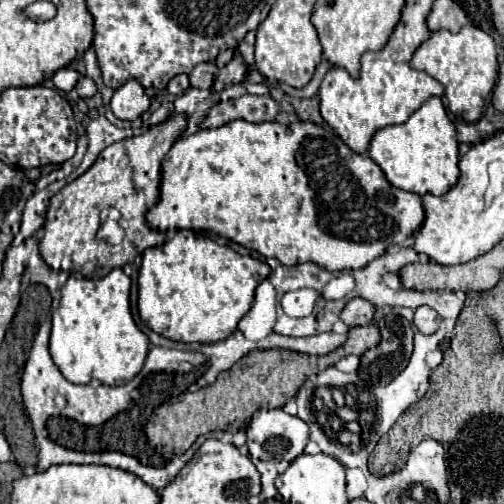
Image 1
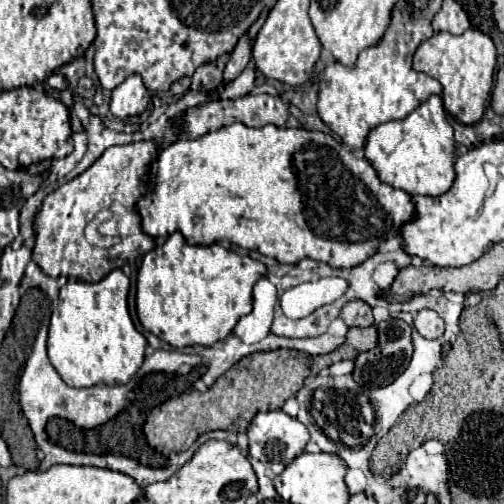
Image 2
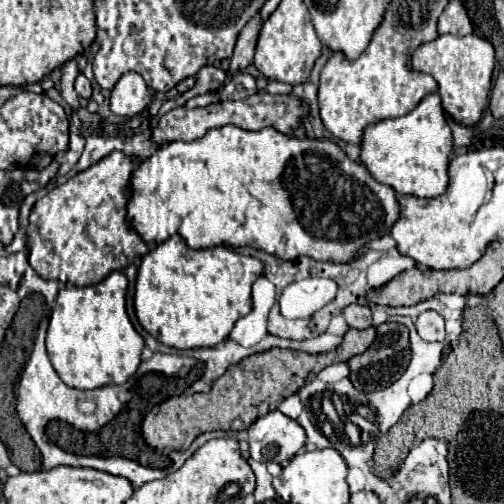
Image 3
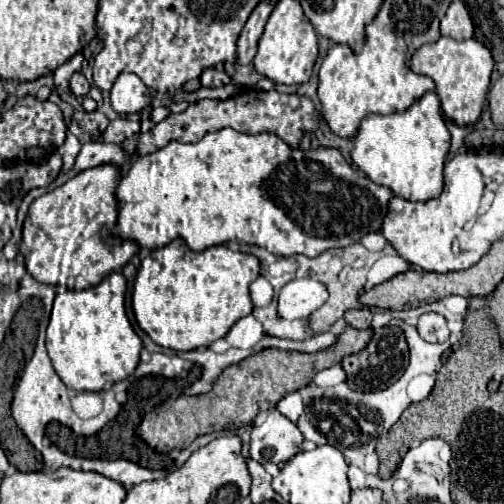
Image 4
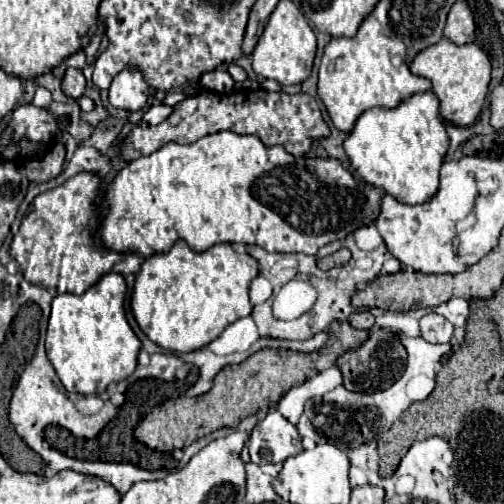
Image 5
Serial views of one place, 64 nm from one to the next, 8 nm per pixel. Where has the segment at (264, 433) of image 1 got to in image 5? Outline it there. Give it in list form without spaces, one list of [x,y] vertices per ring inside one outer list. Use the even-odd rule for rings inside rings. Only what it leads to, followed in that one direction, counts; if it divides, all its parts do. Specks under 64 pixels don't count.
[[[278,410],[268,412],[252,430],[248,450],[256,464],[278,464],[302,450],[300,434]]]

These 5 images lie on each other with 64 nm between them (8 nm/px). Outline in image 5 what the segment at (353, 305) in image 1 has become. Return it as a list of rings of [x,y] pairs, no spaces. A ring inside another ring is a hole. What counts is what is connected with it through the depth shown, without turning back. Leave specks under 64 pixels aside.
[[[360,310],[360,312],[352,312],[348,316],[348,322],[358,330],[370,330],[374,326],[374,316],[368,310]]]

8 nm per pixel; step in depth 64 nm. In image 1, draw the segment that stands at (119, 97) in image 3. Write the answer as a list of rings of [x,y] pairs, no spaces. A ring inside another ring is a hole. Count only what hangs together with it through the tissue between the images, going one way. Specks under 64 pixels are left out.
[[[128,80],[120,86],[112,96],[112,112],[120,120],[136,120],[150,107],[150,98],[144,92],[142,84],[136,80]]]

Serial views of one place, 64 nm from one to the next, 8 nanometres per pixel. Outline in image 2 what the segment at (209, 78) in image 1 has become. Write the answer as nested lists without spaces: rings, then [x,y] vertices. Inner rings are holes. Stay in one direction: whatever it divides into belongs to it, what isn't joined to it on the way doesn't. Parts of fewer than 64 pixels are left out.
[[[202,64],[192,74],[192,90],[214,90],[222,82],[222,72],[216,68],[216,64]]]

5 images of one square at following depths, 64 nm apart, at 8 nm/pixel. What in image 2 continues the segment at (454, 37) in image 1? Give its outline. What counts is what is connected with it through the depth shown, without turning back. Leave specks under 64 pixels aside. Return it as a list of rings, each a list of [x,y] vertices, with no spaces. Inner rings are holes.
[[[472,28],[460,36],[454,36],[450,32],[438,32],[430,40],[420,44],[414,54],[412,68],[416,72],[424,72],[436,78],[442,84],[444,108],[452,116],[456,116],[464,124],[476,124],[484,114],[486,100],[494,86],[492,76],[496,68],[496,46],[490,36]]]

